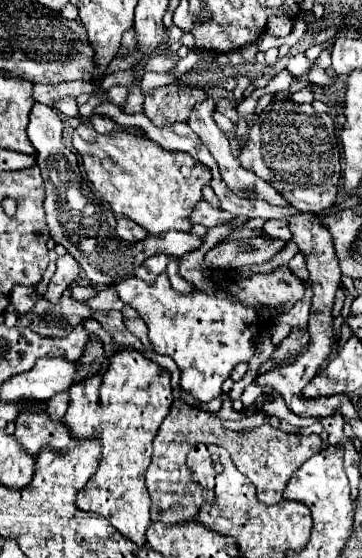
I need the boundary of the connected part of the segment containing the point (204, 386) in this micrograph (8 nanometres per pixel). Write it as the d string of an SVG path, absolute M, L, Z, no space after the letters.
M280 265L280 267L272 269L270 273L250 273L244 279L234 279L226 271L212 271L210 281L216 289L212 295L202 293L198 289L194 289L188 295L178 293L172 289L172 285L168 281L168 273L160 273L154 283L144 283L140 279L132 277L132 279L124 279L114 285L118 291L118 297L124 303L132 305L140 313L140 317L146 321L146 325L150 329L148 337L152 341L154 351L162 353L162 355L170 355L178 363L180 373L182 373L180 387L186 389L188 393L192 393L202 403L208 403L222 393L222 383L230 377L232 369L238 363L248 363L252 359L252 355L256 353L256 345L262 339L262 331L266 329L264 323L272 317L278 317L278 315L284 315L286 311L290 311L304 295L302 279L292 275L288 265Z

